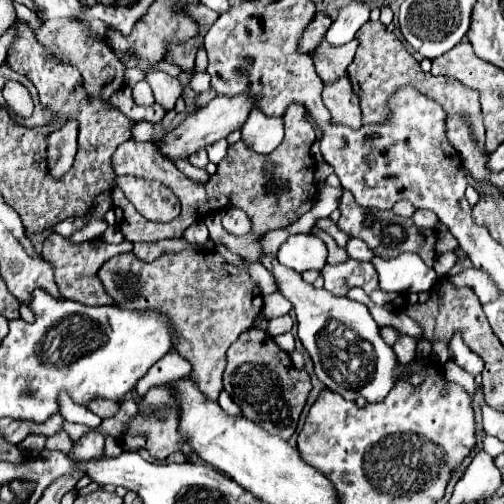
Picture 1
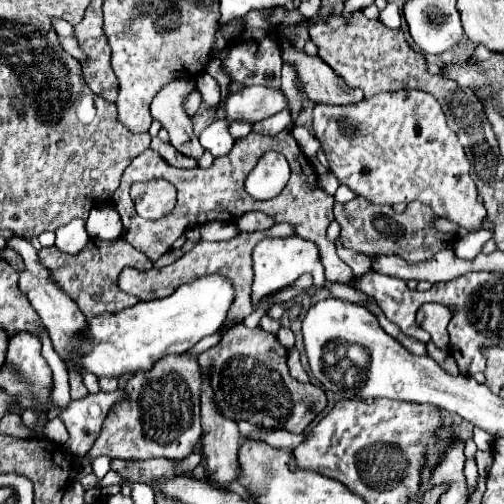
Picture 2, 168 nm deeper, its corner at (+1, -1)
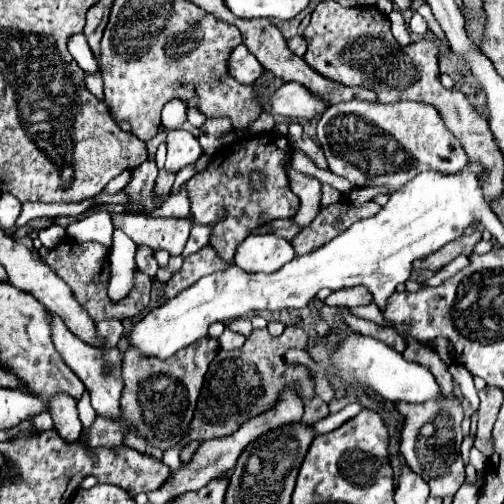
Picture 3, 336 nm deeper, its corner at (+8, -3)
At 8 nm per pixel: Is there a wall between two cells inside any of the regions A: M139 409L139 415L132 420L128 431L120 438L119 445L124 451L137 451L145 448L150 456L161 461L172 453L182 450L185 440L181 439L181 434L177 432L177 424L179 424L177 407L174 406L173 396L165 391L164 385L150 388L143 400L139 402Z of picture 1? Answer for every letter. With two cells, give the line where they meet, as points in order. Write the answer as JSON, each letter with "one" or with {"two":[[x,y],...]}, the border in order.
{"A":"one"}

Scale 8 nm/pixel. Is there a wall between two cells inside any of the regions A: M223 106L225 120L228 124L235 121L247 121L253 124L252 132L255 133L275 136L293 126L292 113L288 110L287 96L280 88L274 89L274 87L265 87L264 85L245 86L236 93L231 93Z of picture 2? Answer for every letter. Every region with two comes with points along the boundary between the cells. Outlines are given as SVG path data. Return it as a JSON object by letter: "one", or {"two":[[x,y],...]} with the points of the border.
{"A":{"two":[[287,109],[283,108],[253,124]]}}

